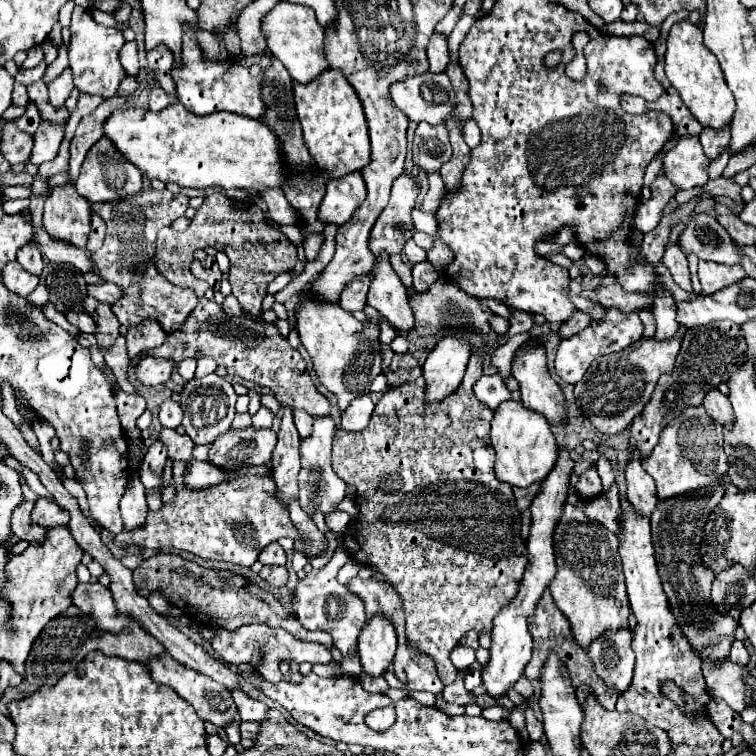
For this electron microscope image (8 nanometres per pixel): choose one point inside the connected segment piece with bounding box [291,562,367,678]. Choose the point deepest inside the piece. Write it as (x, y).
(320, 603)

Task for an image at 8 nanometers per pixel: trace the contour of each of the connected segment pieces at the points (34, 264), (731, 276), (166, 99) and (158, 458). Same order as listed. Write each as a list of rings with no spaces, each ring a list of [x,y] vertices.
[[[27,244],[25,248],[21,248],[19,256],[17,256],[17,262],[31,274],[35,276],[41,276],[41,270],[43,270],[43,260],[41,260],[41,252],[35,244]]]
[[[699,262],[699,280],[703,294],[715,294],[737,280],[743,280],[745,272],[739,264],[717,264],[717,262]]]
[[[151,88],[149,90],[149,108],[153,110],[153,112],[159,112],[159,110],[163,110],[165,106],[169,106],[169,104],[173,104],[175,100],[171,98],[171,96],[167,96],[161,88]]]
[[[157,440],[149,446],[141,466],[139,466],[139,480],[147,490],[159,490],[161,488],[161,478],[163,478],[163,468],[167,462],[167,448]]]

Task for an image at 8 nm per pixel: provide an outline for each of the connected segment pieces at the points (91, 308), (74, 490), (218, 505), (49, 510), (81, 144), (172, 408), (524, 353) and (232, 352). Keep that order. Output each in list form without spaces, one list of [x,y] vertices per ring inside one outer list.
[[[87,296],[83,300],[83,308],[89,316],[93,316],[95,324],[97,324],[97,330],[95,330],[95,338],[99,342],[99,348],[101,350],[109,350],[117,336],[119,336],[119,322],[115,318],[115,314],[111,312],[111,306],[109,304],[101,304],[97,302],[95,298]]]
[[[54,468],[58,478],[60,479],[61,483],[65,487],[65,489],[75,498],[77,498],[80,509],[82,513],[89,517],[89,507],[86,498],[86,493],[83,490],[81,484],[74,479],[69,479],[65,475],[59,473],[56,468]]]
[[[185,462],[173,464],[173,478],[177,486],[177,498],[173,504],[165,504],[159,512],[149,512],[147,524],[135,532],[121,532],[115,536],[115,546],[137,544],[159,548],[179,548],[191,552],[205,560],[231,562],[237,566],[253,566],[259,552],[283,538],[289,536],[295,540],[295,550],[303,550],[303,540],[299,538],[297,528],[293,526],[285,504],[275,496],[275,482],[271,478],[257,480],[231,480],[219,486],[205,490],[189,490],[183,486]]]
[[[39,498],[35,502],[35,510],[31,514],[31,520],[41,526],[65,526],[69,522],[69,512],[63,510],[57,502]]]
[[[107,98],[101,102],[99,108],[95,108],[89,116],[85,116],[79,122],[75,138],[71,140],[71,146],[69,146],[69,152],[71,152],[71,160],[69,160],[69,168],[67,168],[69,184],[75,184],[87,150],[103,136],[103,122],[107,120],[107,116],[113,114],[113,110],[117,110],[121,106],[125,106],[123,98]]]
[[[165,400],[161,404],[159,422],[161,422],[163,428],[177,428],[177,426],[181,426],[181,418],[183,418],[183,414],[181,414],[181,408],[179,408],[177,402]]]
[[[525,342],[517,348],[517,352],[513,354],[511,360],[511,374],[513,378],[519,382],[519,392],[521,392],[521,400],[527,408],[543,414],[549,422],[559,424],[567,420],[567,412],[565,412],[565,396],[561,392],[561,388],[557,386],[557,382],[551,378],[549,370],[547,370],[547,358],[545,358],[545,346],[543,344],[531,344]]]
[[[199,300],[189,320],[177,332],[169,334],[163,346],[151,350],[149,356],[161,356],[175,362],[209,356],[215,358],[219,366],[225,366],[229,376],[269,388],[281,406],[305,410],[311,416],[329,414],[329,400],[317,392],[311,374],[303,366],[301,354],[281,338],[277,328],[271,324],[257,324],[253,318],[227,318],[215,300]]]

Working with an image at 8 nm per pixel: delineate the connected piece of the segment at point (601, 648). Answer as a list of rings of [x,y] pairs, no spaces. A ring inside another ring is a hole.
[[[633,630],[605,632],[605,636],[597,638],[589,648],[589,658],[595,666],[595,672],[617,694],[625,692],[633,678],[635,656],[631,640]]]

